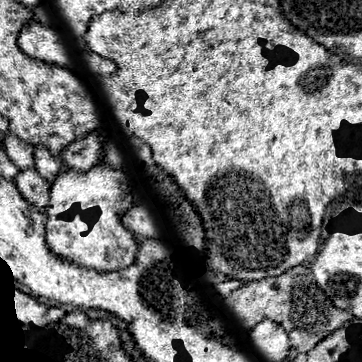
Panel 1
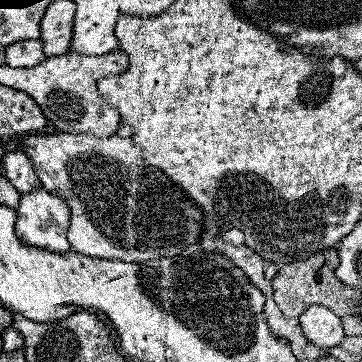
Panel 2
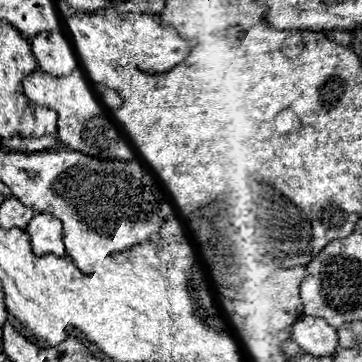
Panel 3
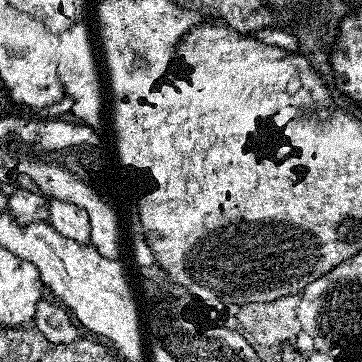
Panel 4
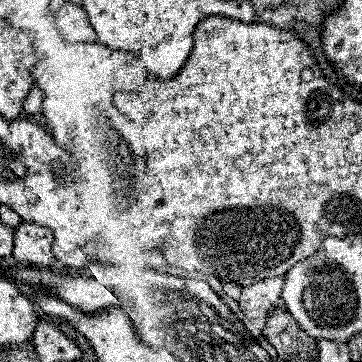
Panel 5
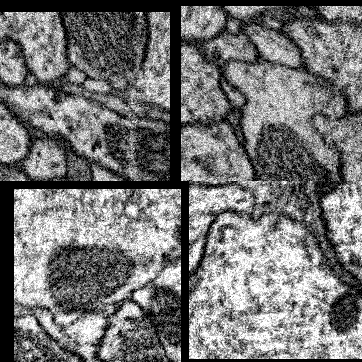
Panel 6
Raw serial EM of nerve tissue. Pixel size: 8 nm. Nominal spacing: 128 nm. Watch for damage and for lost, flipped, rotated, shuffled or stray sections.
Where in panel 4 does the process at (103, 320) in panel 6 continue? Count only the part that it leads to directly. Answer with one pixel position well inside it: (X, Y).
(273, 324)

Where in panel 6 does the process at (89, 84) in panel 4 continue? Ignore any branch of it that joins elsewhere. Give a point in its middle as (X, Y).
(106, 21)

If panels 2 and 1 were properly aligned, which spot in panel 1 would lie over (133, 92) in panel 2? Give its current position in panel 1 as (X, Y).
(120, 95)

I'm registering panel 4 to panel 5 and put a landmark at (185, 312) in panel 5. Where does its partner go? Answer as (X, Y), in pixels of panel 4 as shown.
(182, 330)

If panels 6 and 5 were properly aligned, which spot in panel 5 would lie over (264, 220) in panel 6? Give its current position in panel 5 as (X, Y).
(248, 36)

